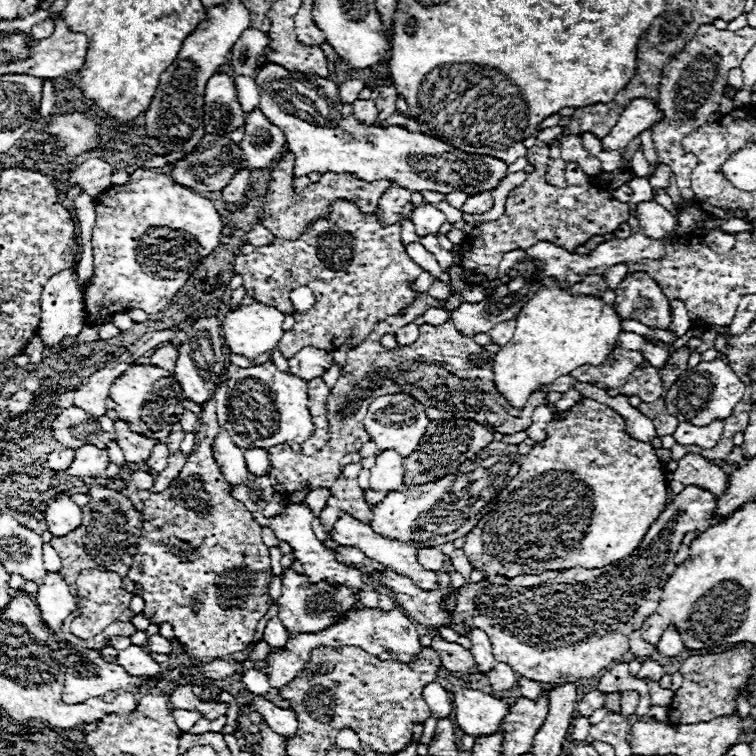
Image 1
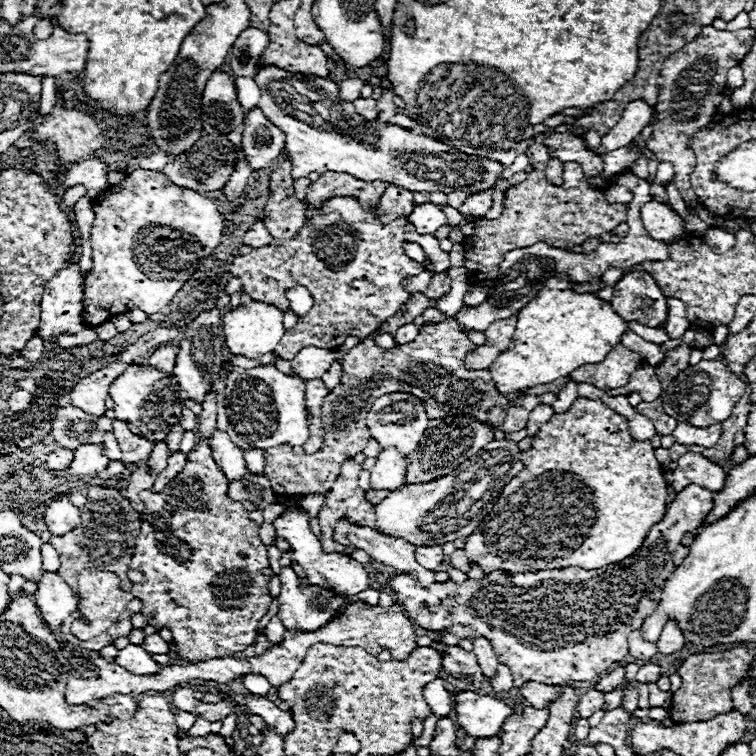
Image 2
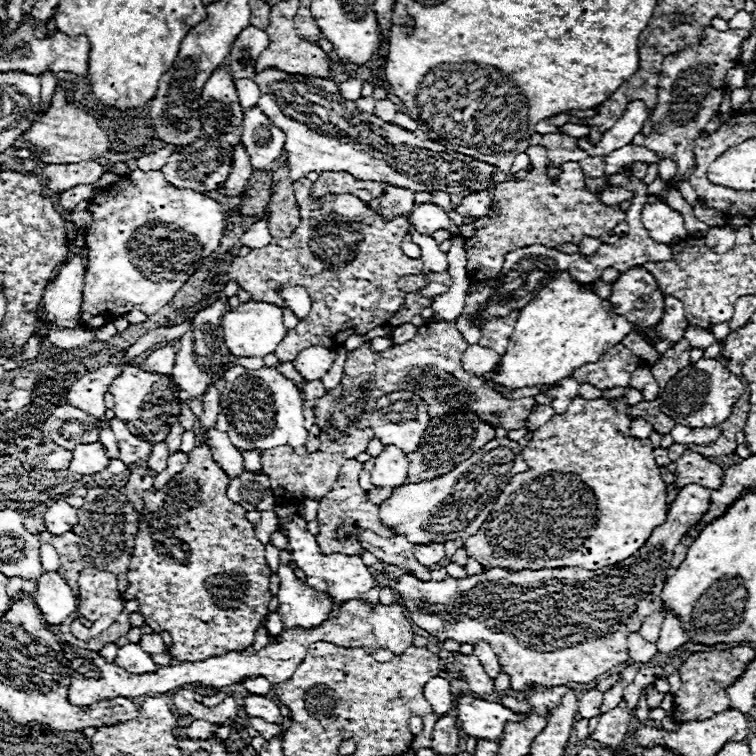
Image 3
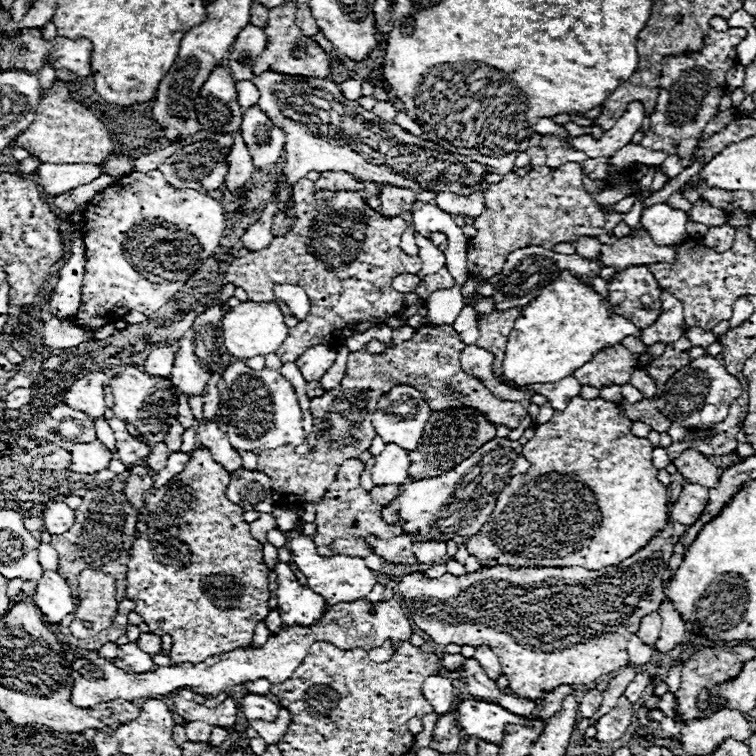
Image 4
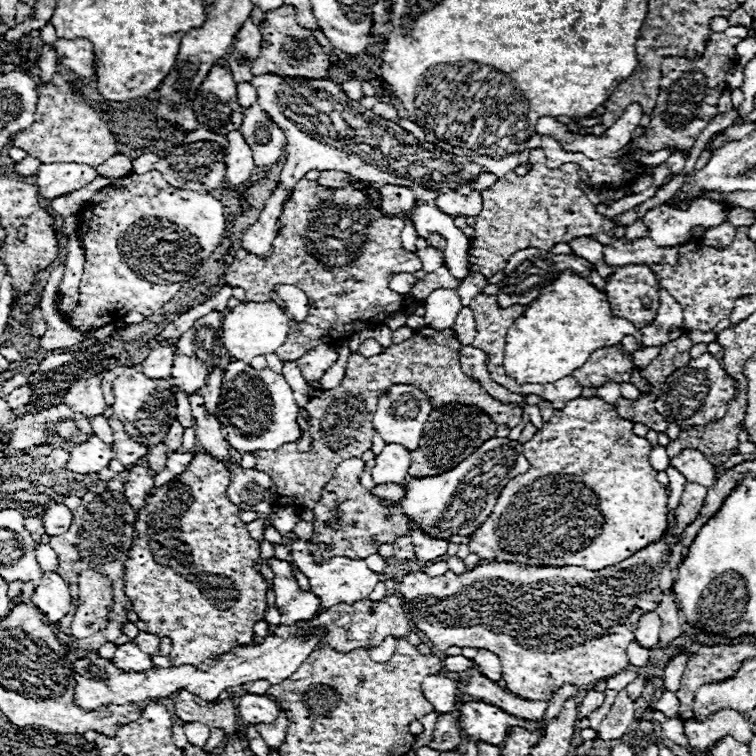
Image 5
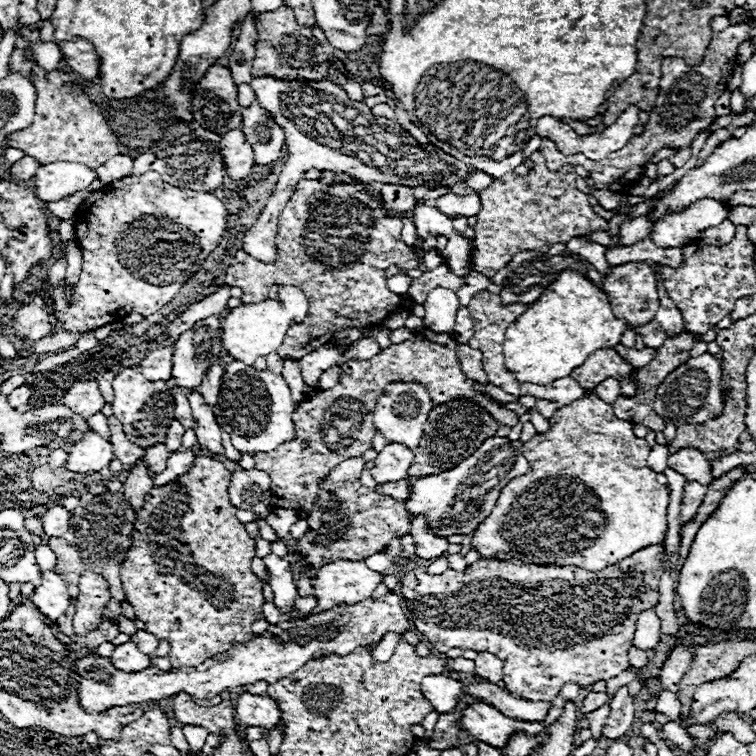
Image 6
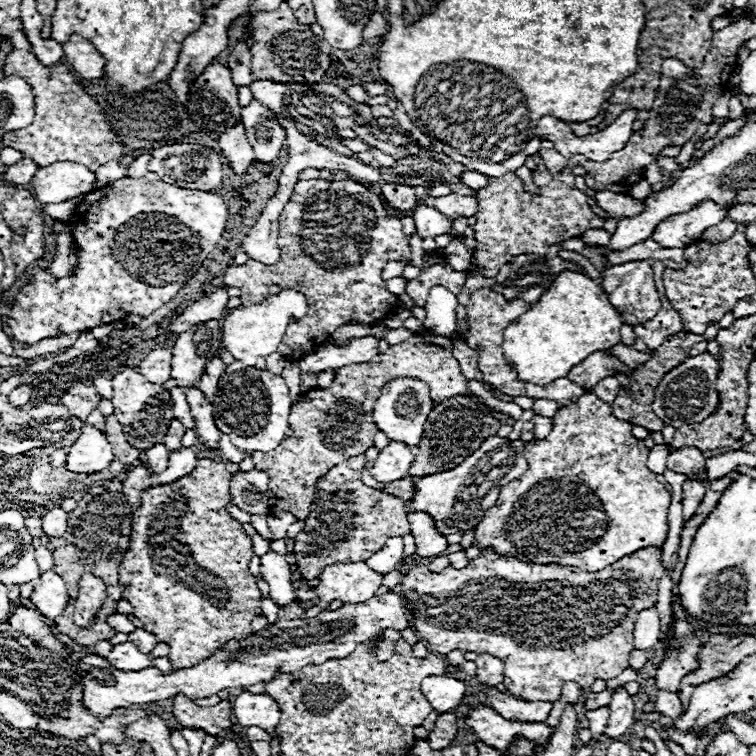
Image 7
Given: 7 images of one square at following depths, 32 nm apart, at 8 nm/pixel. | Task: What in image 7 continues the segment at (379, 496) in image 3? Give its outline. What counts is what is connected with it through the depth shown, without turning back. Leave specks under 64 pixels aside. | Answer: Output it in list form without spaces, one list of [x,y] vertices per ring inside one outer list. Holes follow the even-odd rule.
[[[402,478],[400,482],[390,482],[386,486],[386,494],[392,494],[392,496],[404,498],[404,500],[412,500],[414,492],[416,492],[416,486],[414,486],[412,478]]]

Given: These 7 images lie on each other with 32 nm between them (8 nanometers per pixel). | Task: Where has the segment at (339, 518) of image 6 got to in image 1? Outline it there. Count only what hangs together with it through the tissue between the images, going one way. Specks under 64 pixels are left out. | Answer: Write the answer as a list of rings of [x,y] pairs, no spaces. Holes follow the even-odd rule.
[[[350,462],[350,464],[344,466],[342,474],[334,480],[334,484],[330,488],[330,498],[328,498],[326,506],[324,506],[324,510],[318,516],[320,524],[328,532],[328,538],[322,542],[326,546],[326,550],[338,548],[338,544],[332,542],[330,532],[332,532],[332,526],[340,518],[342,512],[350,514],[354,520],[358,520],[362,524],[372,522],[372,516],[374,516],[372,506],[366,504],[364,490],[358,486],[360,470],[362,470],[362,466],[358,462]]]

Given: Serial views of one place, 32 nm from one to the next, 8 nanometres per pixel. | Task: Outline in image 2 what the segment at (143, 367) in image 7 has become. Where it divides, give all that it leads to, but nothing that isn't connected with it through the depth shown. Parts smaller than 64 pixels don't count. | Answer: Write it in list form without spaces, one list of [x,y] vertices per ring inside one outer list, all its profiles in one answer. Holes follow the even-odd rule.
[[[167,344],[160,346],[152,352],[152,356],[148,358],[148,366],[156,368],[160,372],[172,372],[176,361],[177,348]]]

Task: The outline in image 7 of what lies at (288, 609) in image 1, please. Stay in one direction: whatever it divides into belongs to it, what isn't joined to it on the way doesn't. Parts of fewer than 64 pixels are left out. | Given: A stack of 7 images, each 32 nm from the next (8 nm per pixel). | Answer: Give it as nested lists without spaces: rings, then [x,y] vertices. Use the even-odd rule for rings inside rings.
[[[272,550],[260,556],[260,580],[268,584],[270,598],[278,606],[296,600],[294,586],[292,586],[292,570],[290,564],[286,562],[286,556],[276,554]]]

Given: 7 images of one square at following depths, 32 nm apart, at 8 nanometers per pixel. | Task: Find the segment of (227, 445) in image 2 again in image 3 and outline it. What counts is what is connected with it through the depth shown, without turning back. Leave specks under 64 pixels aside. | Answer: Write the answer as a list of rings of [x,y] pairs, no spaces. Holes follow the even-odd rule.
[[[212,426],[210,430],[200,430],[200,440],[212,450],[212,456],[216,458],[216,462],[220,462],[224,470],[228,470],[230,478],[244,472],[242,452],[232,446],[226,432],[218,432],[216,426]]]

